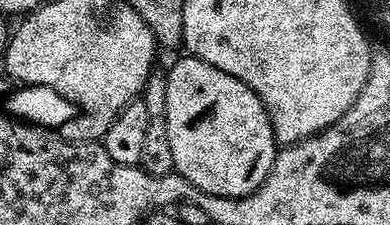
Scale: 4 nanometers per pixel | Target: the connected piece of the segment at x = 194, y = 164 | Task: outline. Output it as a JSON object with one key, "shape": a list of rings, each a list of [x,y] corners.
{"shape":[[[186,54],[171,66],[166,78],[166,121],[168,122],[168,146],[172,146],[174,171],[180,173],[194,188],[217,196],[247,196],[252,194],[268,178],[279,145],[274,139],[270,116],[261,98],[240,78],[216,70],[208,62]]]}

